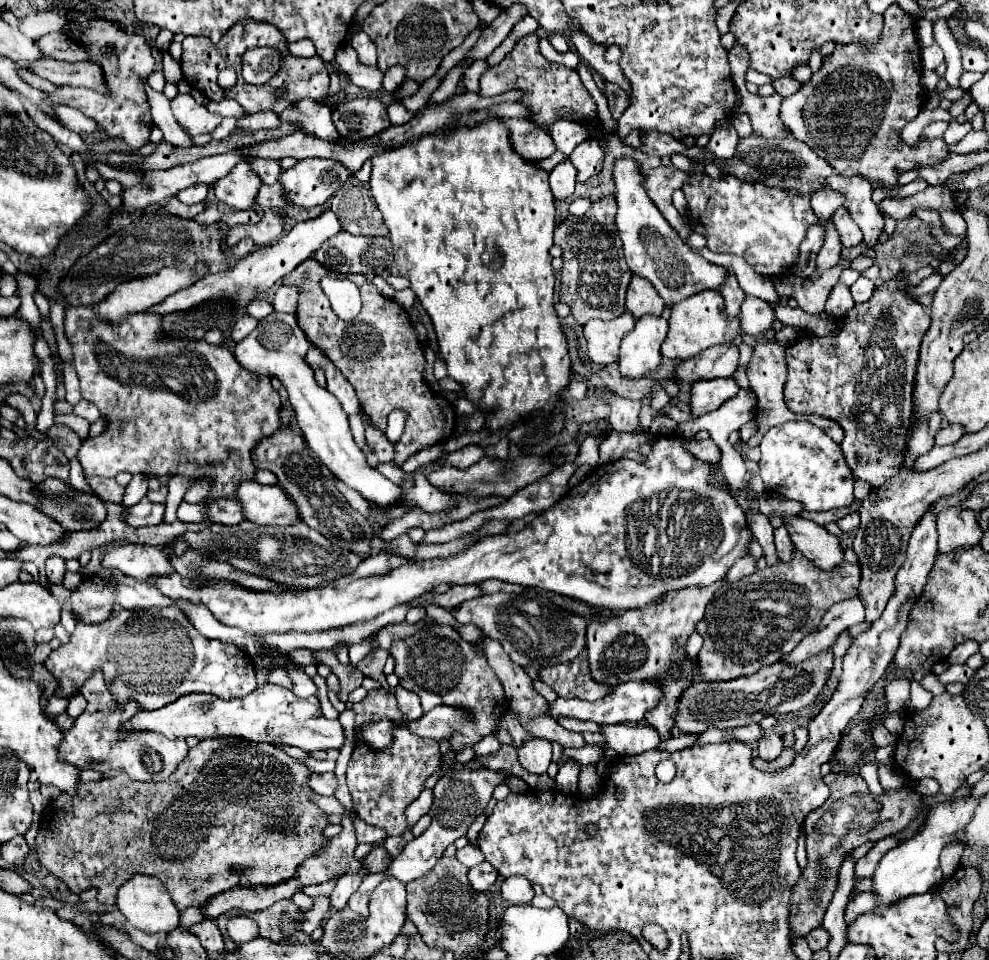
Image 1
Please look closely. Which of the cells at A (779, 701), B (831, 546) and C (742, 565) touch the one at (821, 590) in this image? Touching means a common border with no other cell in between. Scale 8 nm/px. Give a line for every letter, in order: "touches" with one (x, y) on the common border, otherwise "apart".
A: touches (740, 676)
B: touches (815, 563)
C: touches (742, 578)

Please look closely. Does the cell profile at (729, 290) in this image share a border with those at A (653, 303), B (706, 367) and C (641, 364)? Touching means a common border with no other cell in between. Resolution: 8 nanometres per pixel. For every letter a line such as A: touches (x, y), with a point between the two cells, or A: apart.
A: apart
B: apart
C: apart

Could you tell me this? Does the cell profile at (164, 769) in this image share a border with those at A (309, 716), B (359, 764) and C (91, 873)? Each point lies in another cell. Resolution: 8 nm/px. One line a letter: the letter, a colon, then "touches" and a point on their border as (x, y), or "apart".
A: touches (143, 731)
B: apart
C: touches (157, 781)

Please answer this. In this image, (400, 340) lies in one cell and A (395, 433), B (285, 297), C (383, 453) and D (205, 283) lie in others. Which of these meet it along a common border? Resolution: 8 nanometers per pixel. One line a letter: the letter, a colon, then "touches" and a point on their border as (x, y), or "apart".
A: touches (404, 424)
B: touches (299, 293)
C: touches (372, 423)
D: touches (296, 266)

